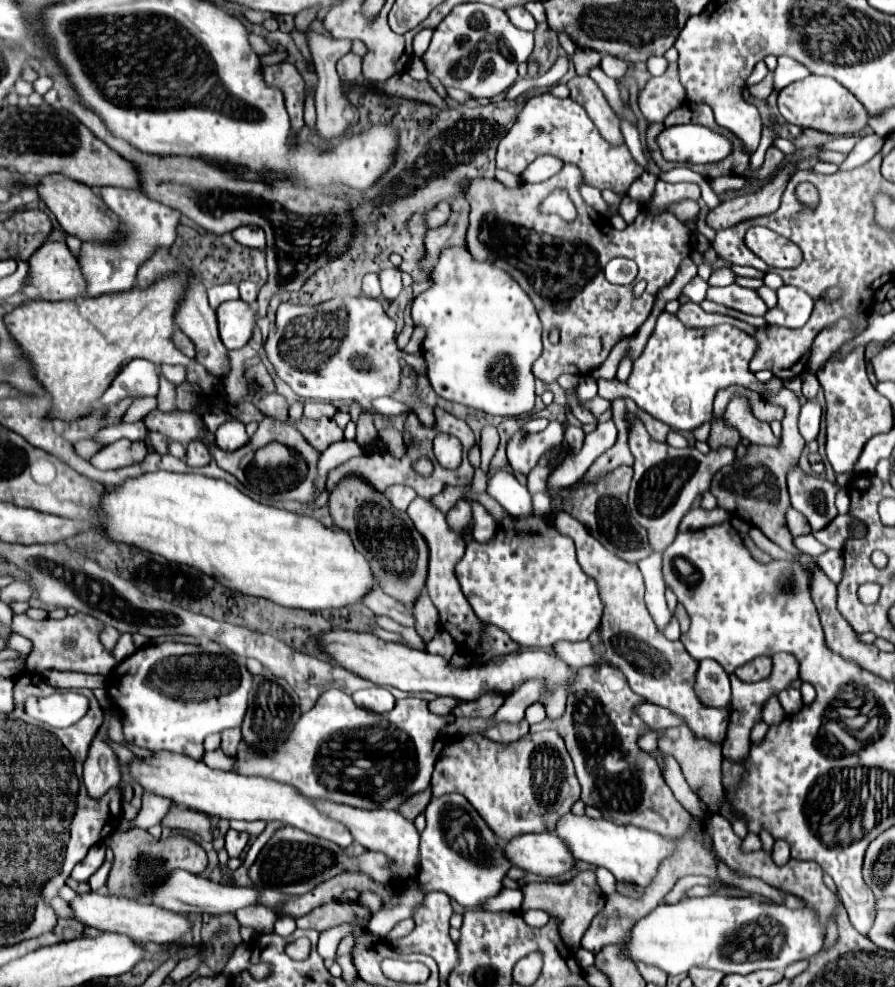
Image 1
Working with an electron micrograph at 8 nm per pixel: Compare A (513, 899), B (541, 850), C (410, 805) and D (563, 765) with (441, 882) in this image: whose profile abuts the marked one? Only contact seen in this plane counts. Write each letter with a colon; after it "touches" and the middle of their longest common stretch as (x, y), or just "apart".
A: touches (492, 897)
B: touches (507, 855)
C: touches (427, 804)
D: touches (475, 811)

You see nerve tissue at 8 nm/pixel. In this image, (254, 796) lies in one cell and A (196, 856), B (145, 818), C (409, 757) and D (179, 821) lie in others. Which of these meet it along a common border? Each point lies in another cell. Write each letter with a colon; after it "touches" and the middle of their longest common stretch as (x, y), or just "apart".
A: apart
B: touches (162, 796)
C: touches (280, 782)
D: touches (193, 810)

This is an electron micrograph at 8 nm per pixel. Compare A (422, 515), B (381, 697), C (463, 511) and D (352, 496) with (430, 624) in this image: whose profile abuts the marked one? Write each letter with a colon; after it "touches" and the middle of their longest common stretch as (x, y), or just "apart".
A: touches (433, 605)
B: apart
C: apart
D: touches (417, 597)

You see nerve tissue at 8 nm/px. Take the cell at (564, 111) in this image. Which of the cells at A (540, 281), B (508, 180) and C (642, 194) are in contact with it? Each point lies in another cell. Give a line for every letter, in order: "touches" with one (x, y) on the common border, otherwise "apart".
A: touches (579, 169)
B: touches (509, 171)
C: touches (633, 181)

